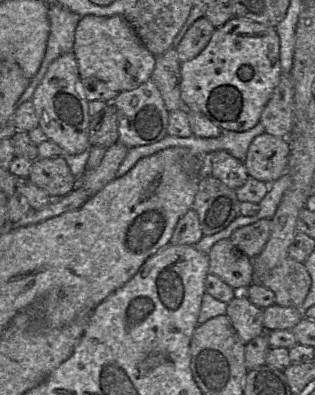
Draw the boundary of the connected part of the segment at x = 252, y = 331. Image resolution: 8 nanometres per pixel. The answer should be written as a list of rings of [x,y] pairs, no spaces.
[[[244,293],[237,294],[226,304],[226,315],[244,344],[266,333],[263,310],[254,305]]]

